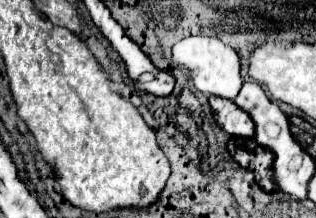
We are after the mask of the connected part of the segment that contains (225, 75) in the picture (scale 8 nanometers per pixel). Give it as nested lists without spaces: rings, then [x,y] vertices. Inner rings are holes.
[[[189,36],[179,40],[173,46],[173,62],[185,66],[191,72],[195,88],[207,96],[221,96],[233,100],[239,94],[239,88],[243,86],[237,52],[231,46],[223,44],[217,36]]]

